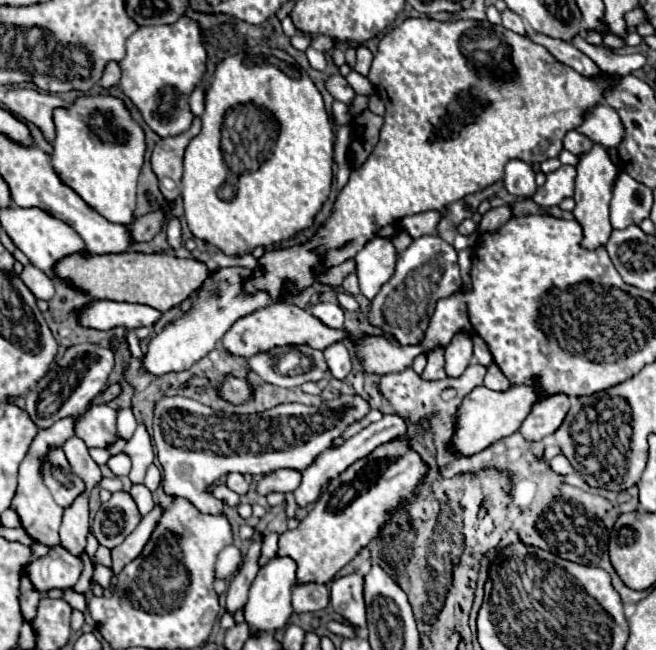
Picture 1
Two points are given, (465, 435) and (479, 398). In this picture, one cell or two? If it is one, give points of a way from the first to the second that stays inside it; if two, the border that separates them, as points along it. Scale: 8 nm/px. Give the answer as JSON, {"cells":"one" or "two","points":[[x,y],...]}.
{"cells":"one","points":[[476,416]]}

